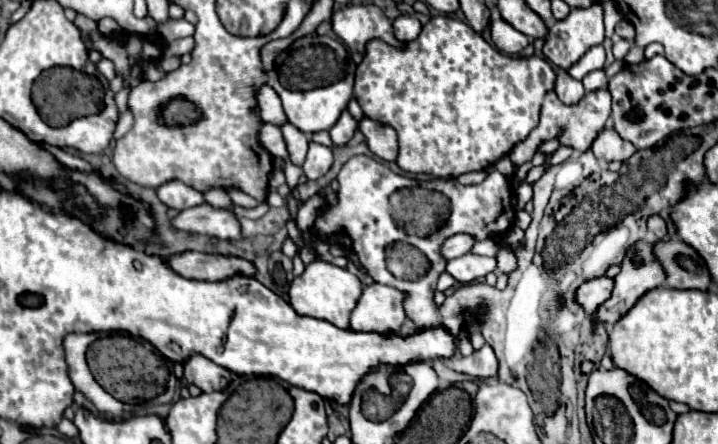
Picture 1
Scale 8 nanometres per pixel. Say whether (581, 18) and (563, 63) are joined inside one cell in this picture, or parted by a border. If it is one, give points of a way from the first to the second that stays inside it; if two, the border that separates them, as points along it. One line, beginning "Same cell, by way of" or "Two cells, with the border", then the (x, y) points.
Same cell, by way of (574, 41)

